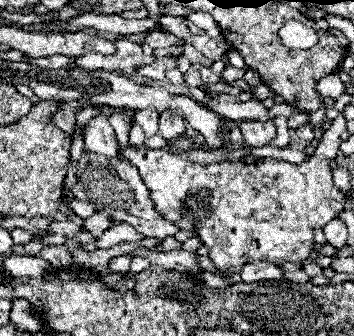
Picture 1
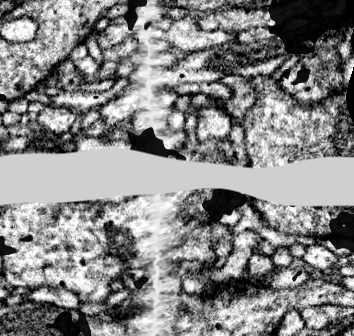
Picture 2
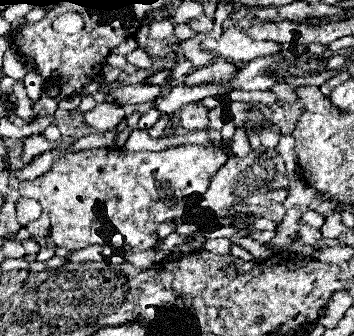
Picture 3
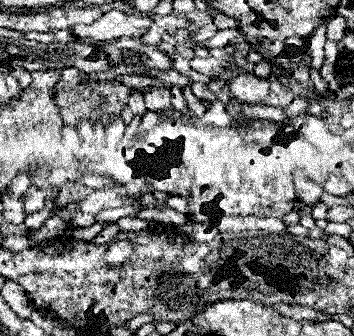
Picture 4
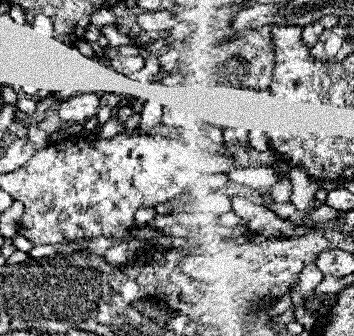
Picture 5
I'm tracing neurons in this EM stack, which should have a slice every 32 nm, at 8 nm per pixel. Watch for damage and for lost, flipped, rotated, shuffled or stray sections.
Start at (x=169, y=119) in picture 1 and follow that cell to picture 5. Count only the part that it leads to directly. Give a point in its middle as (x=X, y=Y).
(x=176, y=117)

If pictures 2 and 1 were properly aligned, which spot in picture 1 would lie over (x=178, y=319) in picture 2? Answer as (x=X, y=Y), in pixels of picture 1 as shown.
(x=135, y=295)

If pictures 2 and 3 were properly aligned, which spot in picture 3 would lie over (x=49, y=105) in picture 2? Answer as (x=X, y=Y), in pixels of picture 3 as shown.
(x=98, y=103)

